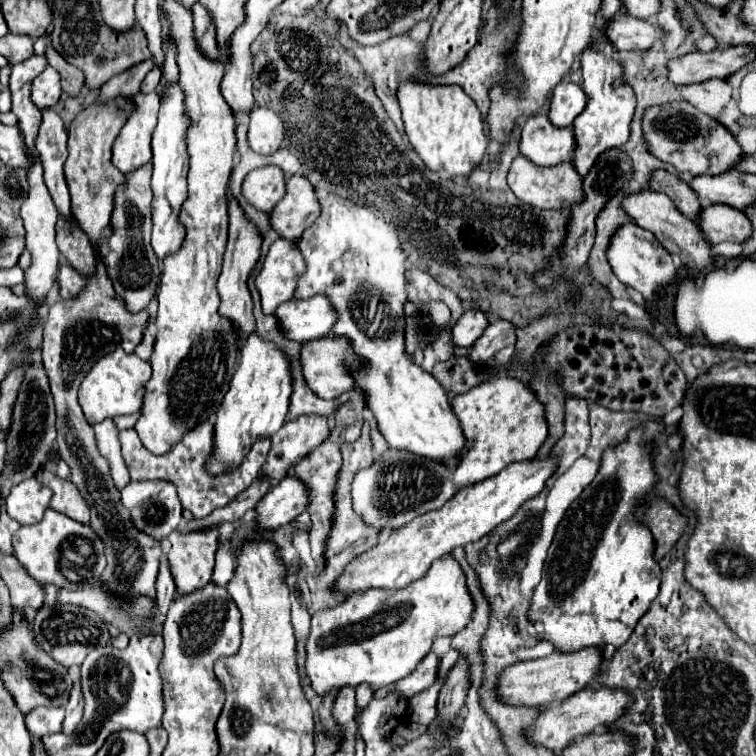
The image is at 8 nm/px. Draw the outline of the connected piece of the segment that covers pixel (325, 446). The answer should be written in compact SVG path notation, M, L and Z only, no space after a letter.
M328 440L322 442L310 458L302 458L294 470L298 474L298 478L304 482L304 486L308 486L308 494L310 494L310 500L308 500L308 512L310 512L310 548L312 548L312 556L318 564L318 568L324 566L324 548L326 548L326 538L328 538L328 530L332 526L330 518L332 518L332 512L334 512L334 500L332 500L332 494L334 494L334 486L336 486L336 476L338 476L338 470L340 470L340 444L330 444Z

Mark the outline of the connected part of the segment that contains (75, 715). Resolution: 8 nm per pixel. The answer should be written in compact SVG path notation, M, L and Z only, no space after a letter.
M76 682L70 694L70 700L66 704L66 718L62 722L62 734L72 734L82 718L82 708L84 708L84 698L82 698L82 690L80 684Z

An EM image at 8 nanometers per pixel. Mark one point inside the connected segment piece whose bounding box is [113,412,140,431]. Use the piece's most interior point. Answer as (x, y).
(123, 422)

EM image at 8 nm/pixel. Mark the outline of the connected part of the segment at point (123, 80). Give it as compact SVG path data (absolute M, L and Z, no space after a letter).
M146 60L146 62L140 62L136 66L132 66L128 72L122 72L114 78L110 78L102 88L100 88L100 94L96 96L96 102L108 102L112 98L118 98L118 96L132 96L140 90L140 84L144 80L144 76L152 70L154 62L152 60Z

